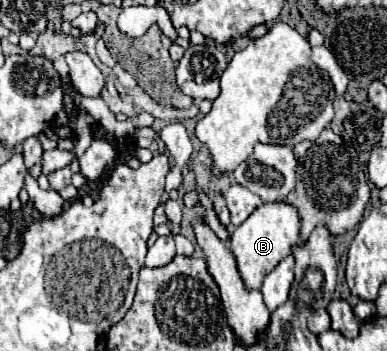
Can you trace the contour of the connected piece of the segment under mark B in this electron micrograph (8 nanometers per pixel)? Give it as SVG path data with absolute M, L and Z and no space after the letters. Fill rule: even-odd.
M277 201L263 203L239 227L233 229L229 249L237 261L239 275L247 289L259 289L265 275L273 271L281 259L291 255L293 247L299 245L299 225L301 219L297 209L285 201Z

